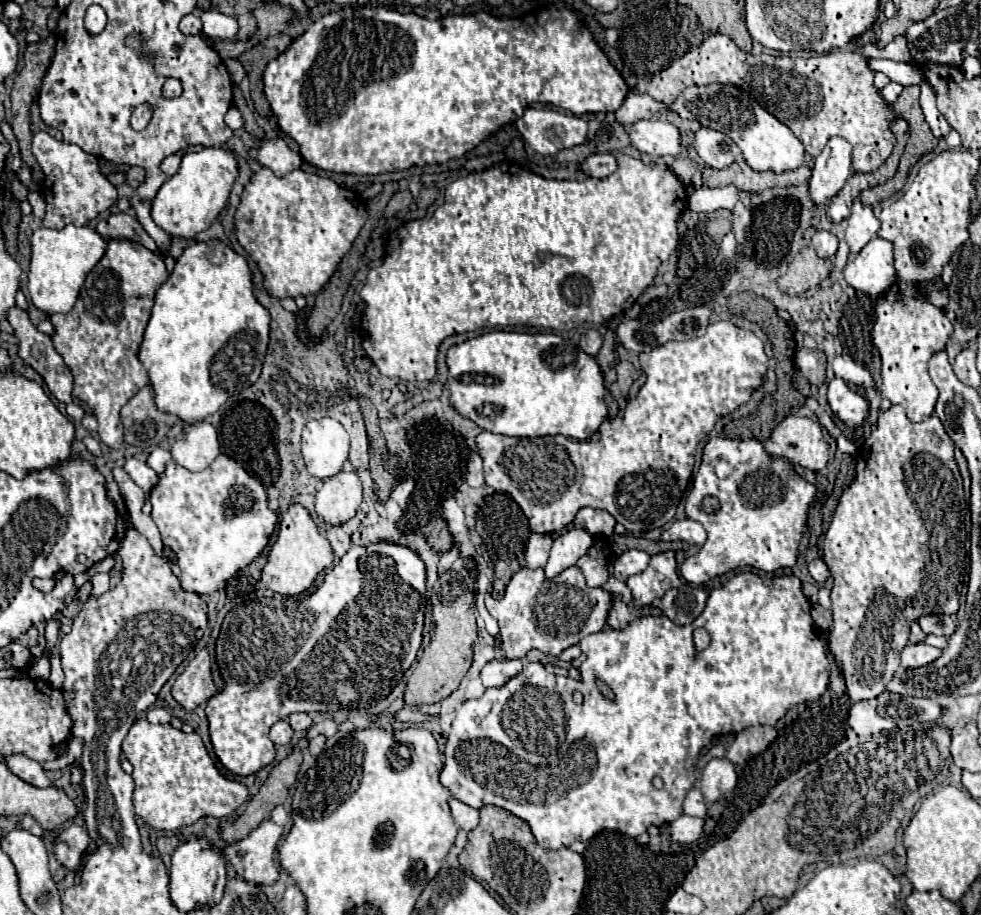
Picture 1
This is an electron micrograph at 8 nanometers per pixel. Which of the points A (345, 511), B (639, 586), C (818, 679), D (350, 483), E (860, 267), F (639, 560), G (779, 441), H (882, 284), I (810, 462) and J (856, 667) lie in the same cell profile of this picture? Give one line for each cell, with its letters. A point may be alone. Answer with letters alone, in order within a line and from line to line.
A D
B
C
E H
F
G I
J

